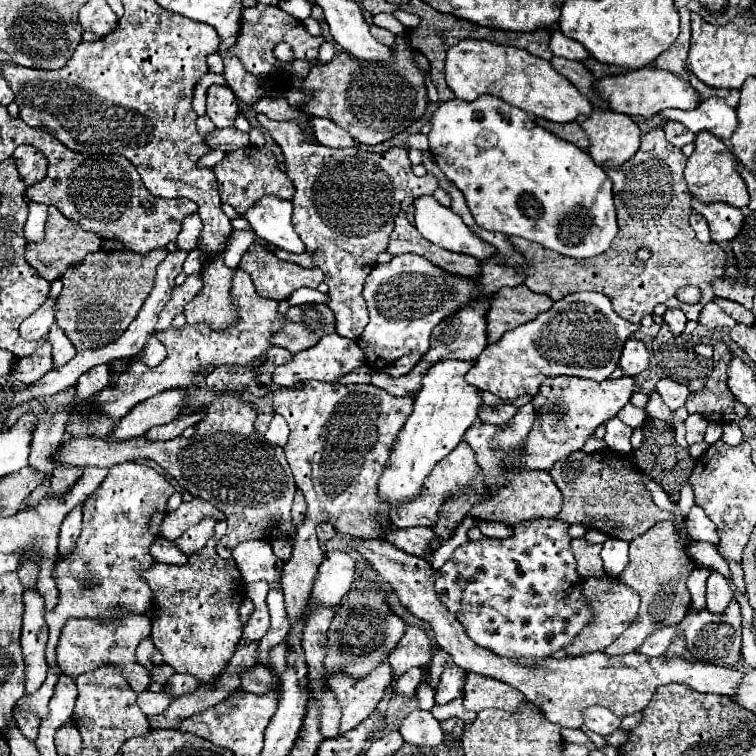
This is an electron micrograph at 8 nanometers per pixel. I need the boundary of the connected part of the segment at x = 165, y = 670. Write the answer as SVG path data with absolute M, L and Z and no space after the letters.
M163 663L163 665L157 665L157 667L153 669L153 679L155 679L157 683L167 683L173 673L175 673L175 671L173 671L169 665Z

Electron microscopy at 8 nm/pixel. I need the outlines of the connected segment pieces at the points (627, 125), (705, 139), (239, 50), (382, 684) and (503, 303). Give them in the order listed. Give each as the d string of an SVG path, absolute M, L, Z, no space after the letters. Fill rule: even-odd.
M593 109L589 117L577 117L577 123L589 135L589 155L601 167L617 167L639 149L641 131L625 113Z
M705 131L697 133L695 151L687 159L683 175L689 185L689 191L701 203L729 203L733 207L747 207L749 205L749 193L747 193L743 179L739 177L739 173L735 169L733 153L727 149L727 145L721 139L717 139L711 133L705 133Z
M257 3L253 7L243 9L243 21L241 21L237 41L235 41L233 47L229 47L227 53L235 55L243 65L283 65L273 53L275 45L281 43L281 41L291 45L295 59L317 59L319 47L325 39L309 35L307 29L303 27L303 23L297 21L295 17L291 17L289 13L285 13L283 9Z
M389 661L381 663L367 679L355 681L349 675L335 675L327 681L329 689L335 693L335 699L341 707L341 733L351 731L357 727L367 715L373 713L373 709L379 703L379 689L381 697L385 687L391 683L391 667ZM377 693L377 699L375 699Z
M501 287L501 291L489 297L489 309L485 313L487 321L487 341L495 343L505 331L515 329L529 319L535 319L541 311L553 305L549 295L533 293L529 287Z

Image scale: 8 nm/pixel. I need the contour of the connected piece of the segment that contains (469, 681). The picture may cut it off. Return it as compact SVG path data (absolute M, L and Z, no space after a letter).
M467 673L463 687L463 705L465 709L479 713L483 709L501 709L507 713L519 713L525 705L543 713L539 703L529 701L521 691L501 683L497 679L481 677L477 673Z

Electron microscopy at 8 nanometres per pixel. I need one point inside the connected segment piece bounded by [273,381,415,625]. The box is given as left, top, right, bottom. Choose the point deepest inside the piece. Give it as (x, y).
(340, 436)

